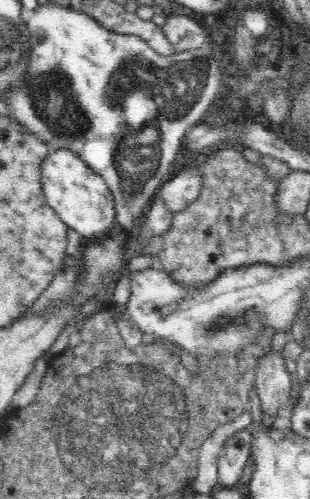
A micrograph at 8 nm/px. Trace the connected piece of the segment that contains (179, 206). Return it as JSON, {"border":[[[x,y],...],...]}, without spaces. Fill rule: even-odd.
{"border":[[[190,164],[182,172],[175,174],[174,178],[162,183],[158,196],[163,199],[165,208],[176,214],[198,198],[203,182],[204,177],[198,166]]]}

